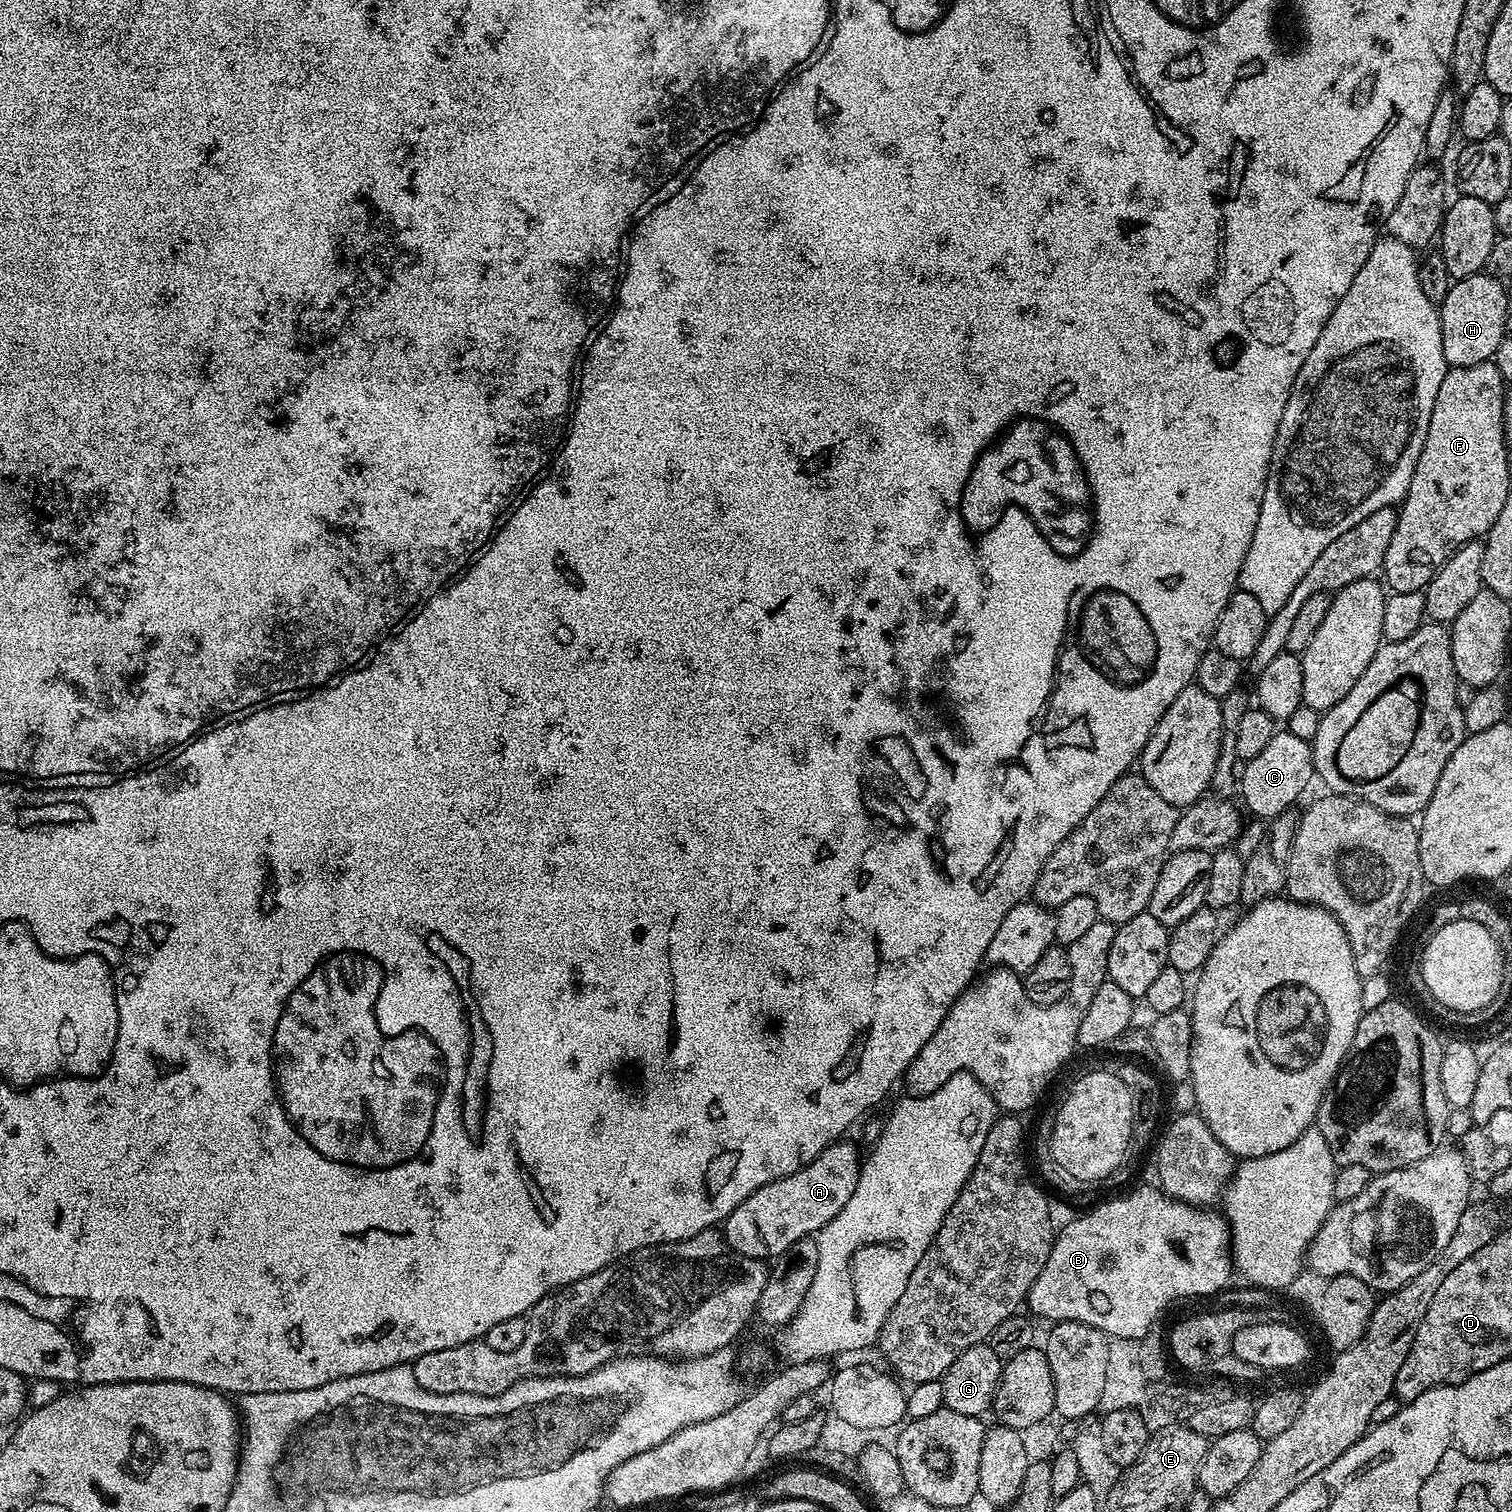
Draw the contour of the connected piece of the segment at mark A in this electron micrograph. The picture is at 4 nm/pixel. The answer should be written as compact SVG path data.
M841 1138L826 1146L818 1158L802 1166L794 1174L770 1182L742 1206L735 1208L722 1225L722 1235L735 1255L749 1256L765 1262L775 1261L794 1242L815 1237L850 1202L854 1186L858 1186L862 1152L848 1138Z

